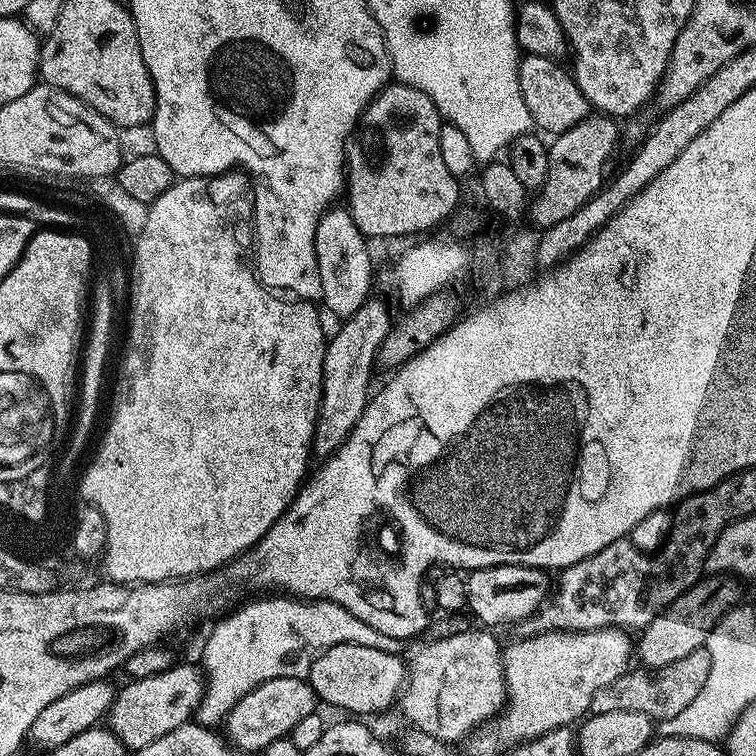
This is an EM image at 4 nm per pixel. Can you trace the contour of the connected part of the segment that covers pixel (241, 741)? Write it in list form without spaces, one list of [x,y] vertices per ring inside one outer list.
[[[299,676],[270,678],[270,682],[254,686],[254,690],[250,690],[228,711],[222,721],[226,739],[233,748],[239,748],[241,753],[263,753],[264,748],[270,746],[270,742],[285,739],[292,733],[294,726],[298,726],[301,718],[317,711],[316,700],[318,704],[318,693],[308,685],[307,679]]]

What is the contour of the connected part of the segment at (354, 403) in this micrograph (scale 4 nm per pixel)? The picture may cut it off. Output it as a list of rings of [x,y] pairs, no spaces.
[[[368,299],[353,316],[347,317],[324,345],[322,394],[312,439],[313,457],[327,458],[335,454],[342,442],[346,442],[350,430],[358,426],[358,418],[362,418],[362,410],[369,402],[368,383],[372,380],[372,370],[377,367],[376,352],[394,323],[391,310],[376,299]]]

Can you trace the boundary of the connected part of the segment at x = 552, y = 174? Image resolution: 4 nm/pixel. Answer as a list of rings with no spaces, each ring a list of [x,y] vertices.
[[[590,114],[582,122],[570,126],[570,130],[559,133],[556,141],[551,141],[548,149],[550,170],[546,182],[531,197],[527,208],[527,219],[543,230],[570,218],[595,192],[600,191],[606,183],[604,171],[620,144],[620,128],[615,119],[603,114]]]

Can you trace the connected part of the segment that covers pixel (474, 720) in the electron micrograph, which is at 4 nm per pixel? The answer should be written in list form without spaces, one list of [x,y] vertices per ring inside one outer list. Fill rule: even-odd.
[[[484,626],[464,628],[461,632],[452,632],[441,640],[432,640],[407,665],[406,679],[398,697],[398,708],[404,711],[407,723],[418,730],[426,730],[426,734],[434,734],[434,738],[442,738],[449,742],[463,741],[472,735],[477,728],[489,723],[500,715],[508,691],[504,681],[504,661],[502,644],[491,636]]]

